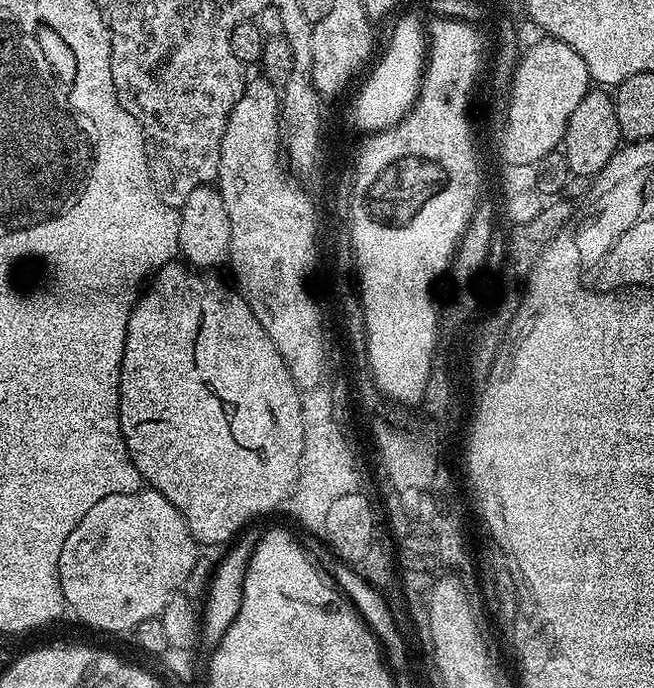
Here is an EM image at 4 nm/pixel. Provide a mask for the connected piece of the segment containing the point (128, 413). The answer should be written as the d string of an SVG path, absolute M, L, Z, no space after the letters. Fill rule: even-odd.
M180 262L167 264L165 268L155 273L151 281L152 289L150 284L147 291L137 300L130 314L128 337L124 343L124 353L120 363L120 429L128 447L128 456L134 462L141 481L151 491L160 492L183 514L190 534L200 546L224 543L227 545L241 529L251 525L248 523L255 516L263 517L269 505L276 504L276 501L288 492L289 485L292 485L293 477L296 476L296 463L302 439L302 410L299 409L295 382L288 372L282 354L278 354L278 346L270 342L270 334L262 330L262 322L254 318L250 306L239 291L232 286L227 288L222 281L215 280L212 276L214 275L193 270Z

